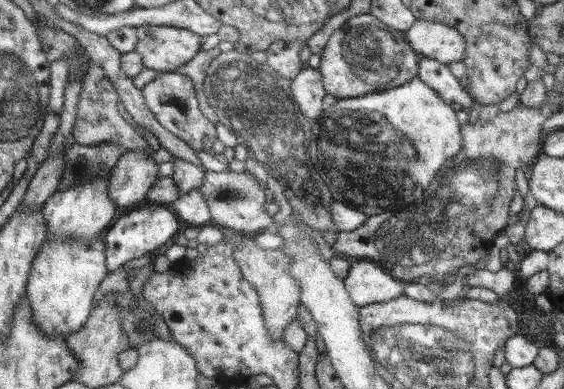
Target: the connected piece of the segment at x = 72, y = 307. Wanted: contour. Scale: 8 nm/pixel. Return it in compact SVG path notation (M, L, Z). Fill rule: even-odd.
M98 239L49 240L38 255L31 271L28 291L37 324L50 335L80 330L89 318L92 302L104 277L108 275L107 245Z

